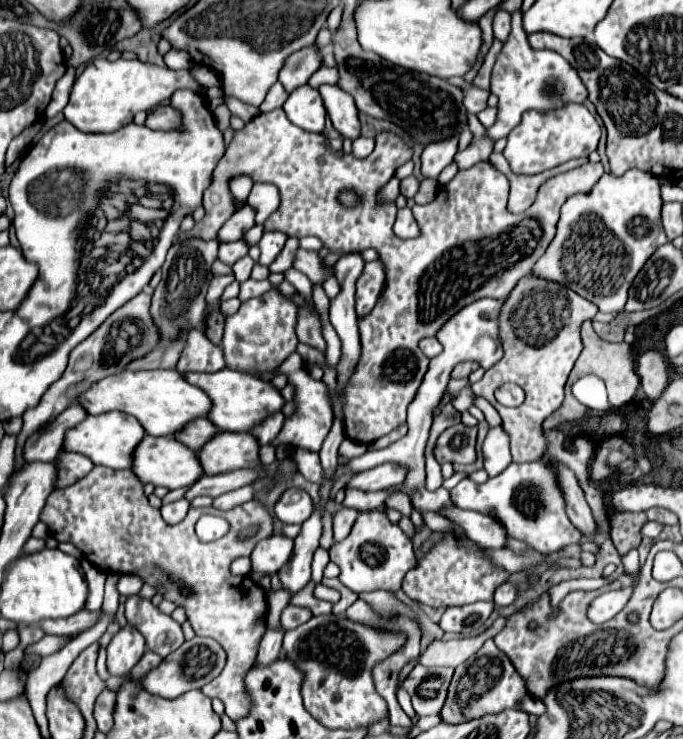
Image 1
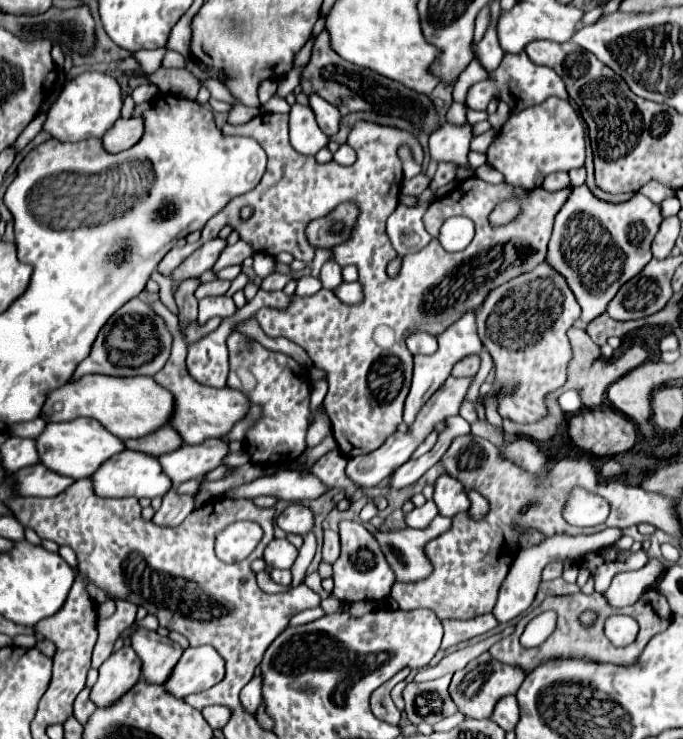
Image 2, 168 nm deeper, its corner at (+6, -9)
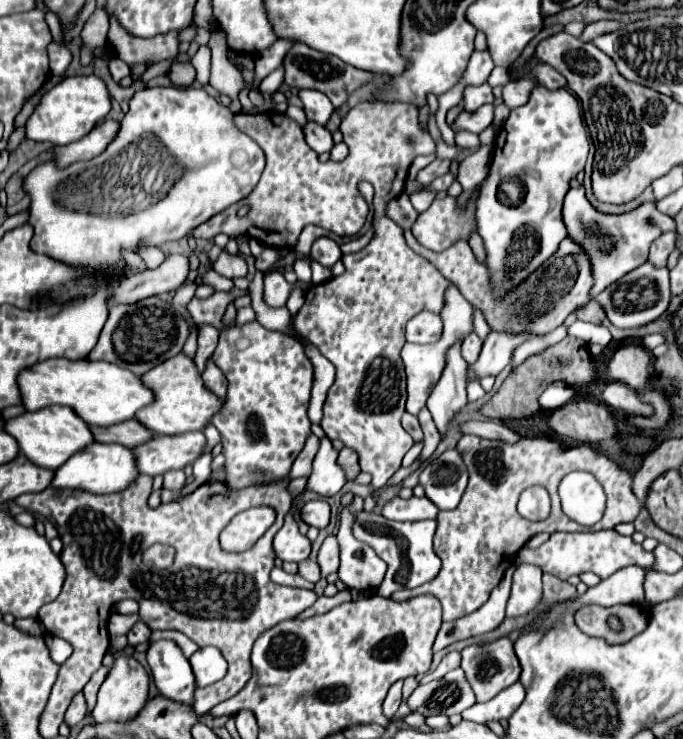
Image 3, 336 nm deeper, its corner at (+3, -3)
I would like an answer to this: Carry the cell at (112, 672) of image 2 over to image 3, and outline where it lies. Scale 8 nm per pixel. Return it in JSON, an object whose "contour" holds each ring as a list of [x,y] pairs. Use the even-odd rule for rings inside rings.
{"contour":[[[120,655],[114,661],[112,669],[108,671],[108,675],[98,691],[98,701],[96,701],[96,707],[92,711],[94,721],[96,723],[128,721],[128,719],[136,717],[148,699],[148,683],[150,683],[150,677],[148,677],[146,669],[132,655]]]}

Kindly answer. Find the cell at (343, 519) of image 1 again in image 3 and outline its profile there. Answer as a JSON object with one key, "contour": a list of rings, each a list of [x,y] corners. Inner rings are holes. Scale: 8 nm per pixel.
{"contour":[[[330,535],[324,539],[320,551],[318,551],[318,565],[322,569],[322,577],[328,577],[330,573],[338,571],[338,543],[336,543],[336,535]]]}

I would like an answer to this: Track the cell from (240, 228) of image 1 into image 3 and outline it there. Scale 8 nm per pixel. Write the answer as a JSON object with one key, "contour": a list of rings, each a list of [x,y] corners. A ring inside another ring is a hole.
{"contour":[[[172,255],[158,269],[144,271],[140,275],[130,275],[116,287],[112,299],[118,303],[136,303],[138,299],[146,299],[152,295],[164,295],[168,291],[176,291],[184,285],[188,277],[188,257]]]}

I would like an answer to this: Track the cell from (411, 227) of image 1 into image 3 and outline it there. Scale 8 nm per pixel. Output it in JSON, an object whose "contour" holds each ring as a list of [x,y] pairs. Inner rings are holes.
{"contour":[[[402,193],[400,197],[396,197],[396,199],[392,199],[390,203],[388,203],[388,217],[396,223],[396,225],[400,225],[404,231],[406,229],[412,229],[412,225],[416,223],[416,219],[418,219],[418,211],[412,207],[412,203],[410,203],[410,199],[408,199],[408,195],[406,193]]]}

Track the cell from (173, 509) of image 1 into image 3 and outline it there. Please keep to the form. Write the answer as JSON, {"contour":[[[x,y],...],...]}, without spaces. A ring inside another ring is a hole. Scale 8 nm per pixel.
{"contour":[[[168,471],[168,475],[164,475],[164,489],[170,489],[170,491],[178,493],[176,501],[180,501],[184,497],[184,495],[180,495],[184,485],[186,485],[186,477],[184,477],[182,471]]]}

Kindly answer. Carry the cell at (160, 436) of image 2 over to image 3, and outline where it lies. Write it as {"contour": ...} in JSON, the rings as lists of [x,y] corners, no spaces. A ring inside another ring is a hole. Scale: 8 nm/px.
{"contour":[[[132,419],[128,423],[114,425],[114,427],[92,427],[92,433],[94,433],[94,439],[100,443],[120,443],[130,449],[146,443],[154,435],[148,427],[144,427],[136,419]]]}

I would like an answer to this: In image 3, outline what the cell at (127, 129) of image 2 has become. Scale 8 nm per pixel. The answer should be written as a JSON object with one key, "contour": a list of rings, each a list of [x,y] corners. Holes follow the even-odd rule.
{"contour":[[[106,119],[100,125],[96,125],[84,139],[64,145],[64,147],[56,147],[58,165],[66,167],[74,161],[88,161],[100,155],[112,143],[112,139],[116,139],[118,131],[120,131],[120,123]]]}

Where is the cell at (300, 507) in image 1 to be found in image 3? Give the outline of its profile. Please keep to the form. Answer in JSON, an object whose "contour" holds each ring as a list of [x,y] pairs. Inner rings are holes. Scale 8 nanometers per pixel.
{"contour":[[[322,499],[308,501],[300,507],[300,519],[316,529],[324,529],[330,523],[330,505]]]}

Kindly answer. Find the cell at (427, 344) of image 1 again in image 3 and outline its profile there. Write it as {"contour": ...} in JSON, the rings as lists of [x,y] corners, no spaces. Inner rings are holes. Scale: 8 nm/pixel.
{"contour":[[[430,311],[418,313],[406,325],[406,341],[410,343],[434,343],[442,335],[442,321]]]}

